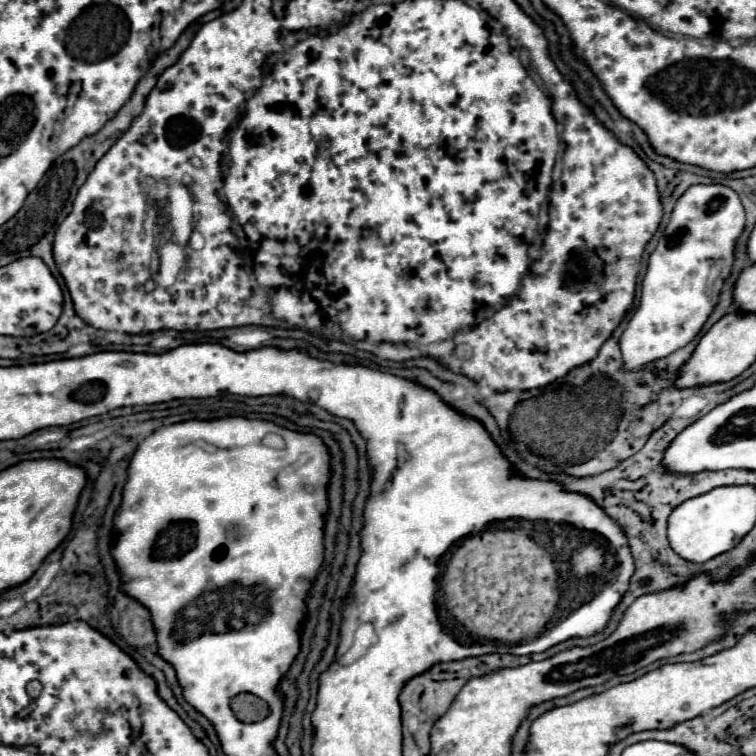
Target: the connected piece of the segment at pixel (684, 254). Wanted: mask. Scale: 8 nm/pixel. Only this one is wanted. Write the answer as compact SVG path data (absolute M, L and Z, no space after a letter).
M693 185L689 187L671 213L669 225L665 227L659 245L649 257L649 267L641 287L641 303L635 315L631 317L625 333L619 339L623 351L623 363L627 369L641 369L647 363L667 357L669 353L691 343L709 315L713 313L721 289L731 275L735 261L735 245L745 227L745 211L739 201L739 195L725 185Z

